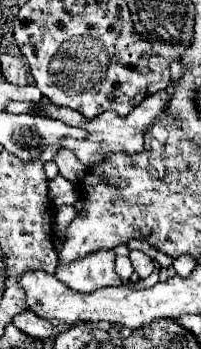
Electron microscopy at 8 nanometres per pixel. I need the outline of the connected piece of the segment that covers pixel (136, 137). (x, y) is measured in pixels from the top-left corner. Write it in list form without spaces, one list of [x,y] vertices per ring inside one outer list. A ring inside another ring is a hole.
[[[171,86],[167,90],[161,90],[153,96],[147,96],[129,116],[121,118],[117,116],[115,112],[103,112],[99,116],[95,116],[93,120],[87,120],[83,114],[71,110],[71,108],[59,108],[51,102],[45,102],[41,100],[37,104],[37,110],[45,116],[51,116],[55,120],[63,120],[65,124],[71,124],[71,126],[77,126],[77,128],[83,128],[87,130],[87,138],[85,140],[63,140],[63,148],[71,150],[87,168],[93,168],[97,166],[109,152],[117,152],[117,150],[123,150],[123,152],[129,152],[129,154],[137,154],[137,152],[143,152],[143,134],[145,130],[149,128],[151,120],[159,120],[159,116],[165,112],[167,104],[169,104],[169,96],[171,96]]]

